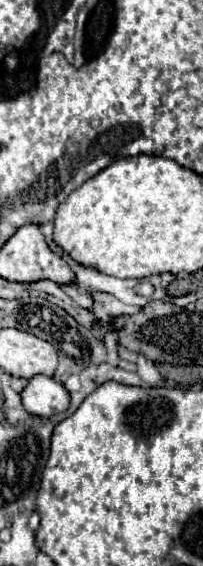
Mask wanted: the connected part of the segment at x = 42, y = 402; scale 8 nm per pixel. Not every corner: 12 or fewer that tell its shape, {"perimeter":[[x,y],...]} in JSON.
{"perimeter":[[36,375],[22,391],[32,415],[68,409],[70,395],[52,377]]}

